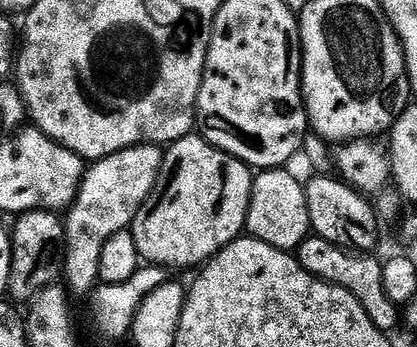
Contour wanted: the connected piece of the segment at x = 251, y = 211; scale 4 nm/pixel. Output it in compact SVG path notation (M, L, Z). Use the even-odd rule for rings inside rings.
M264 169L255 176L252 184L252 204L248 207L246 231L253 239L261 239L266 245L276 247L280 251L295 252L312 231L310 209L307 203L305 184L295 179L288 169Z

